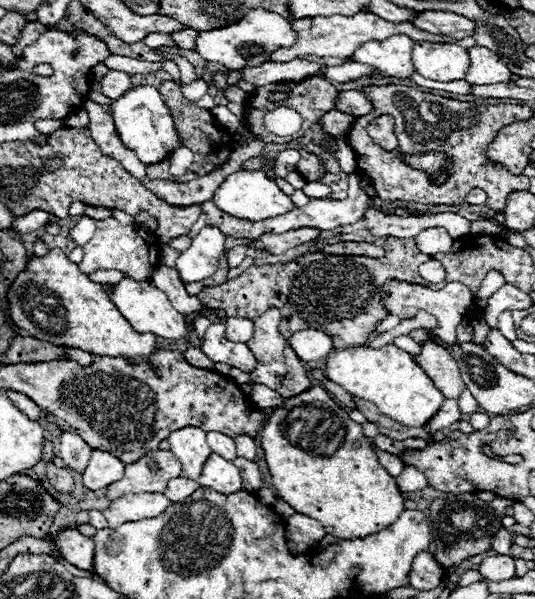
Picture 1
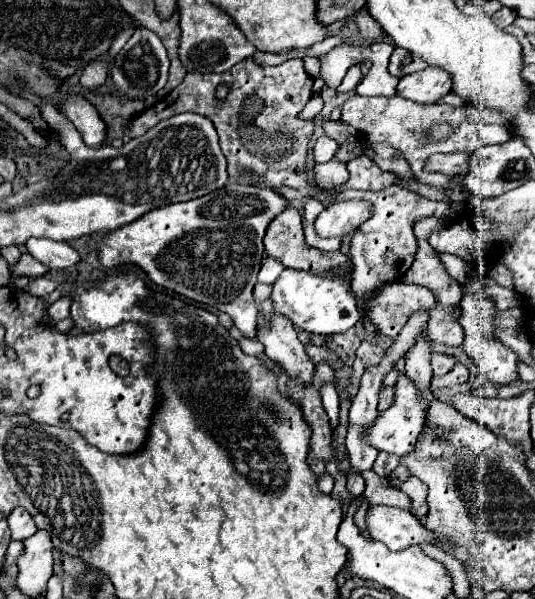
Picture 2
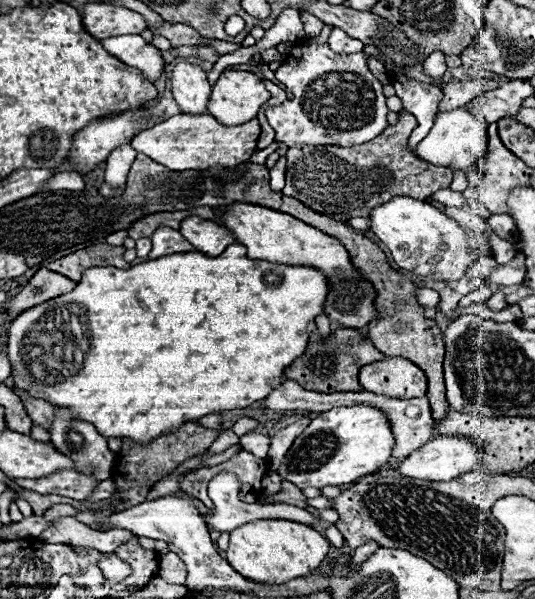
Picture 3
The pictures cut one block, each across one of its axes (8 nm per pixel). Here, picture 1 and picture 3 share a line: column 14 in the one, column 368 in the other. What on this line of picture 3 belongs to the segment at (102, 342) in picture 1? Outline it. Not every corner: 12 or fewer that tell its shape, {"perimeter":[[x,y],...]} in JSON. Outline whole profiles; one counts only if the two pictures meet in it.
{"perimeter":[[236,202],[222,214],[254,260],[312,266],[324,314],[378,320],[376,288],[342,242],[290,214]]}

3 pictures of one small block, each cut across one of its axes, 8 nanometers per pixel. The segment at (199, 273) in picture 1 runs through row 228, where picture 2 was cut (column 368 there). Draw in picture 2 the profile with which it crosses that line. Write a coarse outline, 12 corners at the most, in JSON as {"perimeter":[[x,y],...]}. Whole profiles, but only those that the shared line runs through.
{"perimeter":[[340,200],[324,208],[316,232],[346,236],[362,226],[372,204]]}

